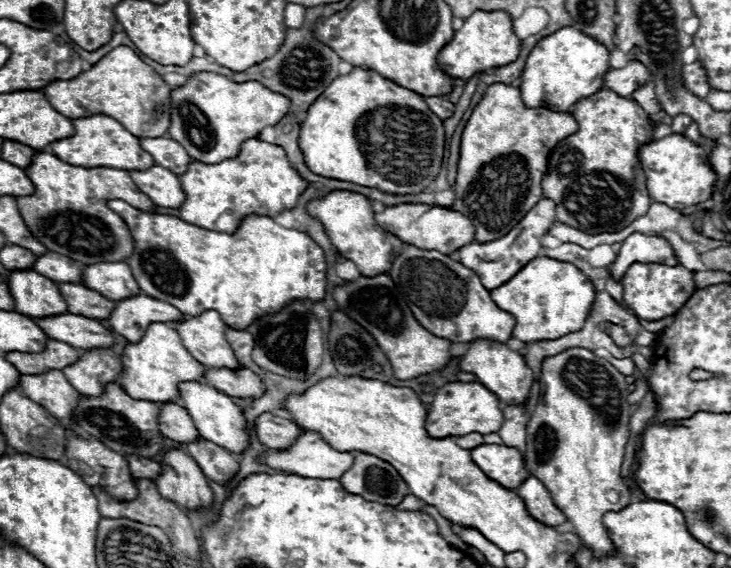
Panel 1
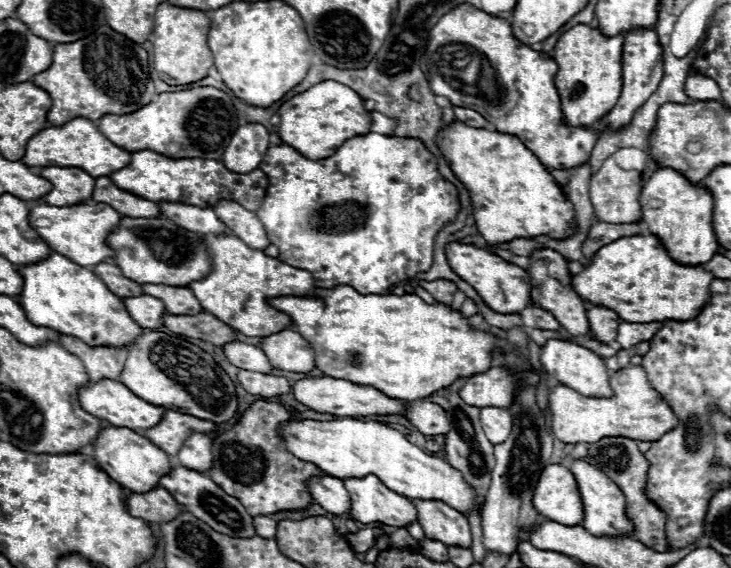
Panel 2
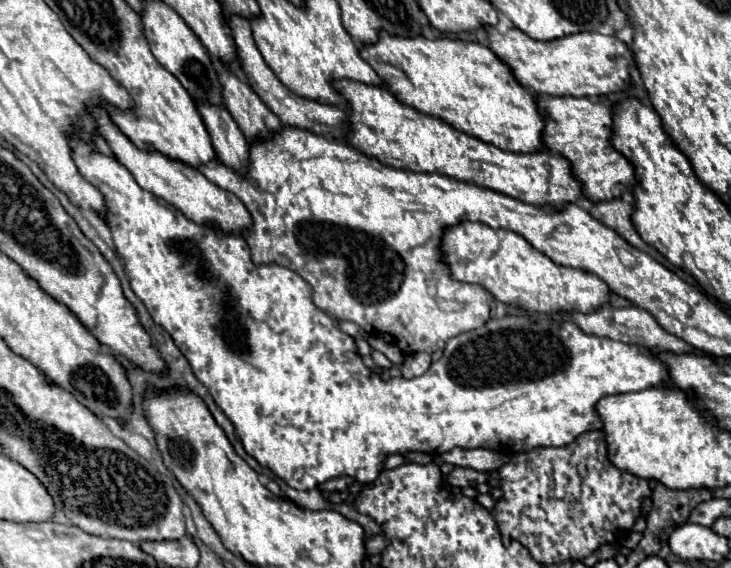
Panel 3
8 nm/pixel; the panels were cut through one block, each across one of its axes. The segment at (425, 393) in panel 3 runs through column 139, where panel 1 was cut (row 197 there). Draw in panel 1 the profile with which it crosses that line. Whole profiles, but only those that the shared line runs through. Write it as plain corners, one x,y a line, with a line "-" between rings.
248,138
242,142
238,156
226,158
218,164
190,162
188,170
178,176
180,186
186,194
184,204
178,208
180,218
188,224
196,224
216,232
232,232
246,214
272,216
288,210
296,204
298,196
306,188
306,180
290,166
280,146

